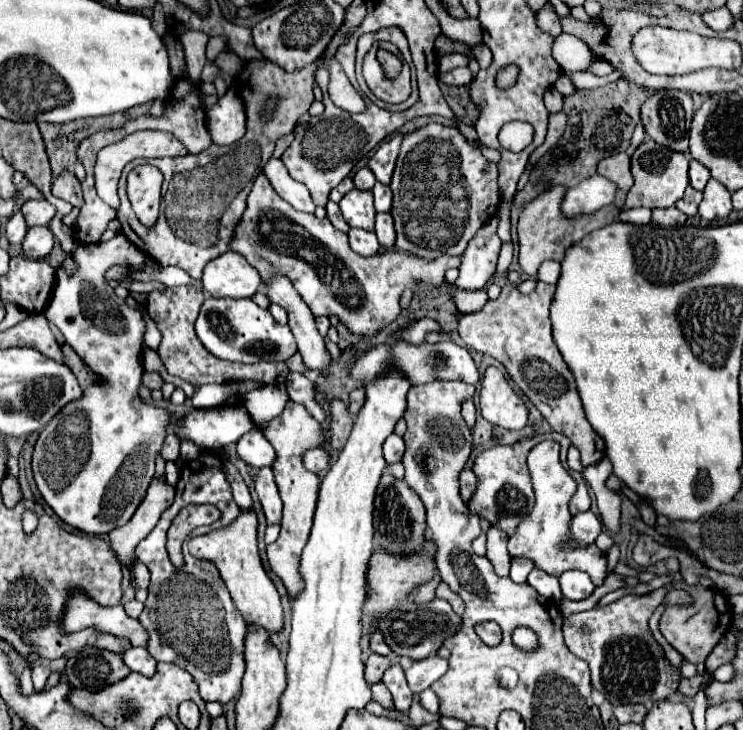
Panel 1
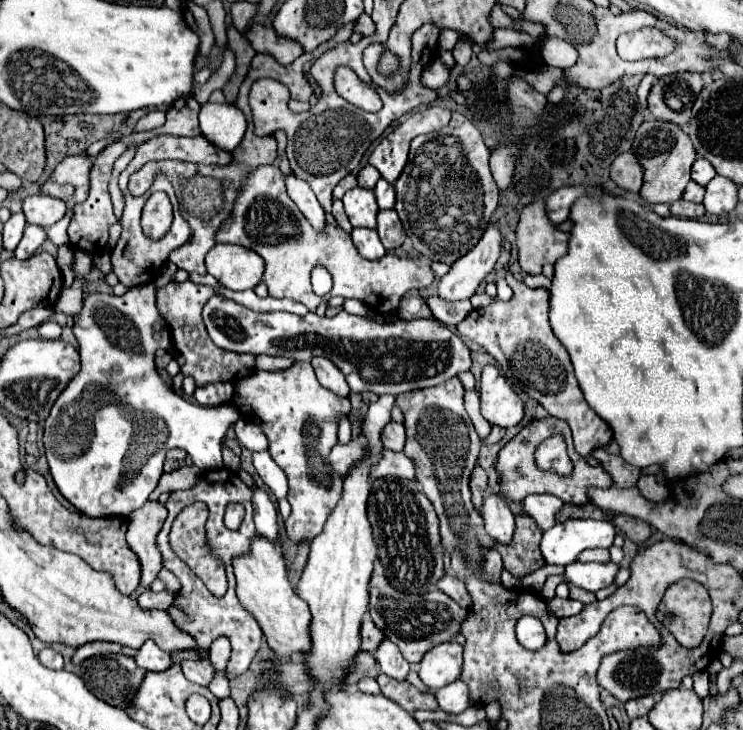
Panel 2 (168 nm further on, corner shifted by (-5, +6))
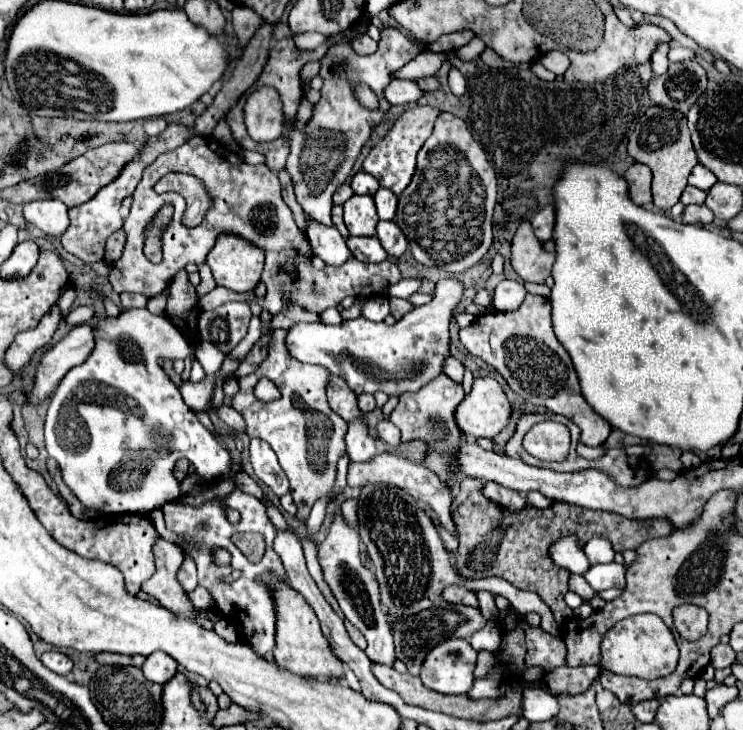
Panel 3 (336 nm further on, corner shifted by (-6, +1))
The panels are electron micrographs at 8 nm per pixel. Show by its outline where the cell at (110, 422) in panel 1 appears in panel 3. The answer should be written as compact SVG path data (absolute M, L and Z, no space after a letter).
M148 308L124 310L118 318L102 318L94 328L94 338L96 346L88 360L72 368L54 390L44 424L46 450L60 464L62 478L74 496L84 506L106 514L158 510L180 498L180 486L172 474L174 464L180 458L188 458L202 478L228 478L228 450L184 404L176 384L168 380L166 372L158 364L158 358L184 360L193 355L196 342L184 338L184 334L180 334L166 316L154 316Z

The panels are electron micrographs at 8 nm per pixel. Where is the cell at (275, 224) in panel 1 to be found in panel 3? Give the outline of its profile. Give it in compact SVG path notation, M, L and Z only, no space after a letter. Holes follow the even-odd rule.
M194 136L188 142L184 142L184 146L178 146L176 150L160 154L150 166L146 166L142 180L138 182L132 198L134 198L132 210L124 222L124 230L128 234L126 248L124 248L122 258L112 264L112 272L108 276L114 292L118 292L118 294L138 292L148 298L164 294L164 290L168 288L168 280L180 268L184 268L186 264L204 262L206 254L214 246L216 236L222 232L238 234L266 250L266 267L263 269L261 281L266 284L268 290L266 290L266 296L257 298L247 296L247 292L230 292L224 287L216 286L214 290L202 297L204 311L213 310L226 302L241 301L255 302L264 310L268 310L270 314L278 314L284 308L284 304L288 300L292 300L292 302L304 306L306 310L324 312L330 306L338 306L338 302L344 300L346 296L354 296L354 298L384 296L386 288L402 278L398 266L390 264L386 260L380 264L366 264L356 258L350 258L340 268L334 268L334 266L326 266L322 270L312 268L312 248L308 244L306 234L302 230L298 230L290 208L282 200L278 176L272 170L268 170L266 164L258 164L258 166L246 164L238 154L230 152L216 138ZM168 172L192 174L192 176L200 178L204 188L208 190L208 194L212 198L212 206L208 208L208 214L200 226L196 226L196 228L182 226L180 216L183 216L186 204L180 194L154 192L154 184ZM168 203L174 206L174 214L161 235L163 259L160 264L152 264L142 254L144 232L150 226L156 212ZM250 214L252 214L252 222L250 222ZM298 250L304 250L306 254L302 256ZM298 274L300 274L300 278L298 278Z

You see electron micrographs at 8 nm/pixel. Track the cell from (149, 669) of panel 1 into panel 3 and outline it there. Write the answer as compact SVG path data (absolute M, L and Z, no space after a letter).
M154 652L146 658L146 662L142 666L142 672L150 682L156 682L156 684L164 686L176 674L176 668L178 668L178 664L172 658L168 658L168 654Z

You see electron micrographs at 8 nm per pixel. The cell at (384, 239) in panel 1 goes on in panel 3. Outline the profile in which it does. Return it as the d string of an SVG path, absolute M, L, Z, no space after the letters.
M380 220L378 222L378 240L380 244L384 246L384 250L396 258L400 258L404 252L406 252L406 236L402 234L402 230L394 224L394 222L384 222Z

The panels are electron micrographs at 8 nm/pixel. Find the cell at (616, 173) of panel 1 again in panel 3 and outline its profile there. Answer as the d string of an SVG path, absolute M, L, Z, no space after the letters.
M632 164L626 174L624 174L628 186L630 186L630 198L634 204L644 206L652 202L652 194L650 194L650 180L652 180L652 172L648 166L644 164Z

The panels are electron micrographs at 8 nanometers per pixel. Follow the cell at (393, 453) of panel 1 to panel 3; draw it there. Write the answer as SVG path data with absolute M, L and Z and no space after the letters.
M390 420L378 422L376 430L378 430L378 436L384 438L388 444L392 444L392 446L398 446L400 444L400 430Z

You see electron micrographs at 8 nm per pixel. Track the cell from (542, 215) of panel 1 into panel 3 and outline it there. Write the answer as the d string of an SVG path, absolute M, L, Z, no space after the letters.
M522 222L512 238L512 268L526 282L544 282L550 276L554 254L544 252L540 240L534 236L530 222Z

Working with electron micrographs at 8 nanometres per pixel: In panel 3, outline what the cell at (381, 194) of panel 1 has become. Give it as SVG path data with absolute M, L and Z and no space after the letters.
M380 188L374 194L374 202L376 202L376 208L378 208L380 220L392 220L394 218L394 214L396 214L396 196L390 190Z

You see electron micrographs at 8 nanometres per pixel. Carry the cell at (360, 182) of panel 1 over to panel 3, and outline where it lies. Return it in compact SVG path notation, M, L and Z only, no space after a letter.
M358 172L358 174L352 178L350 186L352 186L352 190L354 190L356 194L370 194L370 196L374 196L376 190L378 190L378 180L376 180L374 176L370 176L370 174Z

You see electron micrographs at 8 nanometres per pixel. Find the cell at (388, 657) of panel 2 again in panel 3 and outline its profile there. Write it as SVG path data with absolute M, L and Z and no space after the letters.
M342 512L334 514L330 532L328 532L326 540L318 546L318 562L322 566L326 584L330 586L330 590L336 596L342 612L346 614L346 620L350 620L366 636L366 640L368 640L366 656L372 662L380 662L380 664L392 666L392 662L396 660L394 640L392 640L390 626L386 622L386 614L384 614L384 610L380 606L378 582L376 582L372 570L368 570L366 566L362 566L358 530L352 528L352 526L348 526L348 522L346 522L346 518L344 518Z

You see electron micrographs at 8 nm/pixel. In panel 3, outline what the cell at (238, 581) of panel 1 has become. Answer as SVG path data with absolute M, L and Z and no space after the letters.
M274 580L270 582L276 594L276 614L278 614L278 626L276 626L276 648L274 648L274 658L280 668L290 670L292 674L298 676L312 676L312 678L344 678L342 662L332 654L332 648L328 646L316 614L312 614L312 608L296 590L292 590L288 584Z

